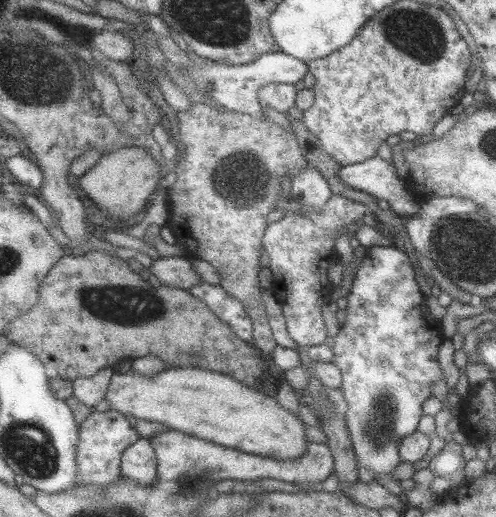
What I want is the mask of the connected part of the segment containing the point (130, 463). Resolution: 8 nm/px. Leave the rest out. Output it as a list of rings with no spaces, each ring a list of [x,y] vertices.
[[[139,435],[135,443],[122,451],[120,473],[138,484],[150,485],[156,478],[153,452],[148,436]]]

